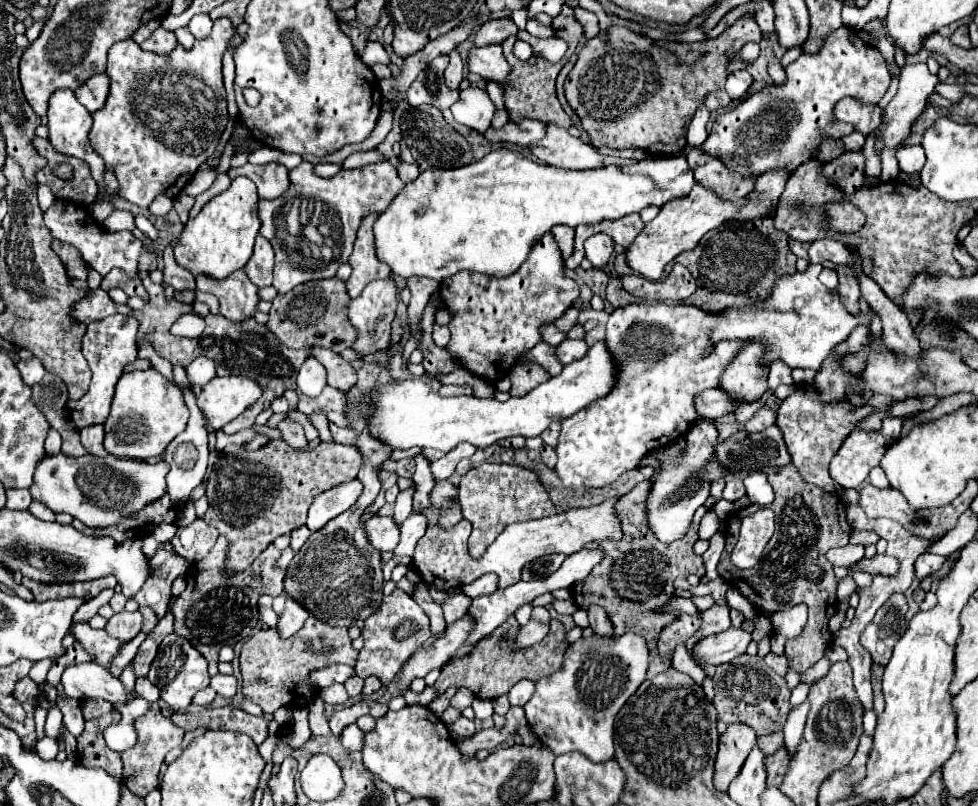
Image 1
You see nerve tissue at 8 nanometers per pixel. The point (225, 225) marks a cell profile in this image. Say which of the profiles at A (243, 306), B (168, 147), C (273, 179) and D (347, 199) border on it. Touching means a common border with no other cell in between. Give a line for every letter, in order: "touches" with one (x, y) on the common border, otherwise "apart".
A: touches (219, 278)
B: apart
C: touches (252, 181)
D: touches (258, 216)

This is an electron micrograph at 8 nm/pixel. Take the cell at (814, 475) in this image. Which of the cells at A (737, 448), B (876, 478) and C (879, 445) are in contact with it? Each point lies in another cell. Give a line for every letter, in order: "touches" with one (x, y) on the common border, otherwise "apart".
A: touches (784, 441)
B: apart
C: touches (833, 457)

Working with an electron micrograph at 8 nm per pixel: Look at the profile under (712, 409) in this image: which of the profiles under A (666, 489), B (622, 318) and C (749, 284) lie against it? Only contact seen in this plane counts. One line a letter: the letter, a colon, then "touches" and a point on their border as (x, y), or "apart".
A: touches (708, 418)
B: touches (700, 393)
C: apart

